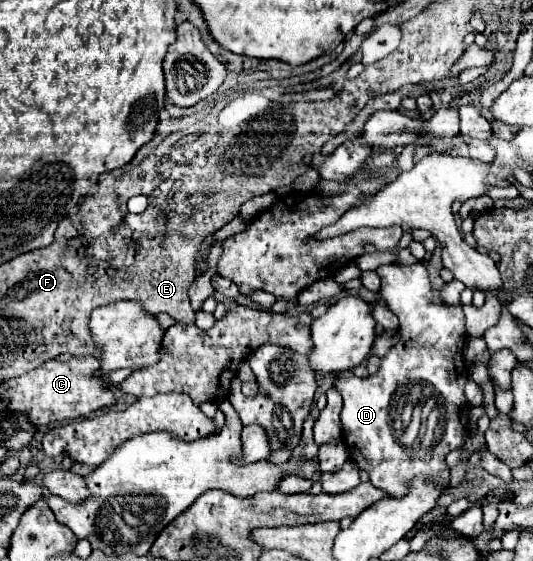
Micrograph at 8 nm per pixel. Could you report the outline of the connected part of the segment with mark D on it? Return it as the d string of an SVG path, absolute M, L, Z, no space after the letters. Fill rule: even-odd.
M415 263L415 265L409 265L409 267L399 267L399 265L381 265L377 269L377 275L381 277L381 295L383 299L387 301L387 307L399 317L399 331L401 331L401 337L399 337L399 343L393 345L389 349L389 353L383 357L383 365L379 369L379 373L367 377L367 379L359 379L353 375L353 371L341 371L337 373L337 377L333 379L333 387L341 393L343 397L343 411L341 411L341 425L343 425L343 441L349 449L349 459L363 471L369 473L371 477L371 483L373 487L377 489L383 489L385 493L389 493L391 497L403 497L407 493L407 485L411 479L415 477L421 477L421 479L435 479L439 481L443 487L449 485L449 467L445 463L445 457L449 451L453 449L459 449L463 447L465 443L465 437L467 437L467 425L469 425L469 407L467 407L467 399L465 399L465 393L463 393L463 383L467 381L467 365L465 365L465 359L463 359L463 347L465 347L465 339L467 339L467 331L465 331L465 317L463 317L463 309L461 307L447 307L447 305L437 305L433 301L433 289L431 289L431 283L429 283L429 273L427 269L421 265L421 263ZM423 403L421 407L421 425L419 425L419 431L417 435L403 435L407 431L407 427L411 425L411 419L413 419L413 409Z

